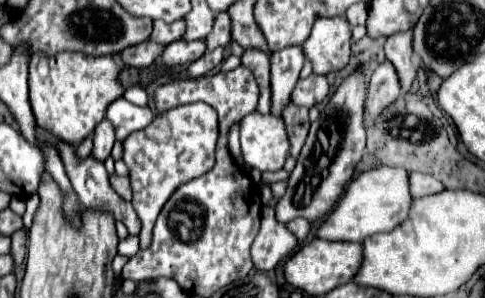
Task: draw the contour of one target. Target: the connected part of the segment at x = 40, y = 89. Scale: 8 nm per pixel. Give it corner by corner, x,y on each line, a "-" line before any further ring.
35,52
29,66
29,100
35,122
59,134
65,142
79,144
93,134
95,126
105,118
107,106
123,94
119,84
119,66
111,56
87,56
77,52
63,52
43,56

